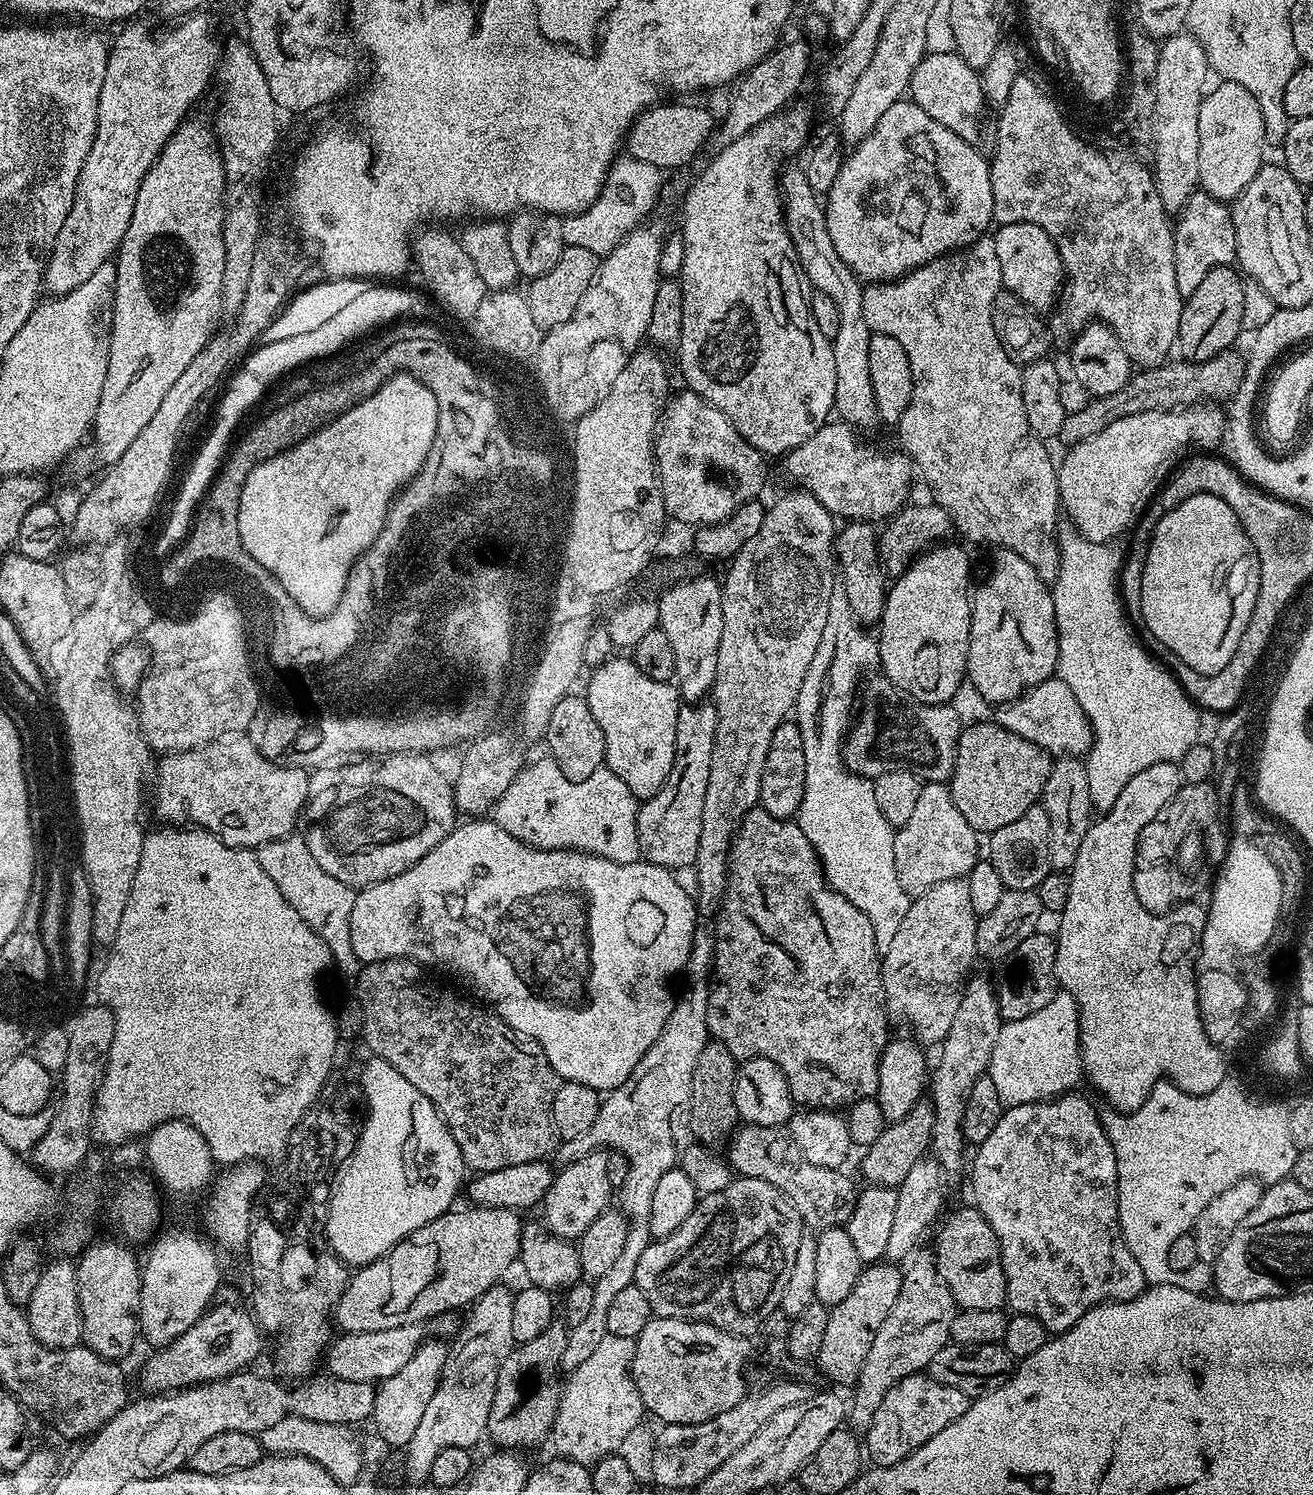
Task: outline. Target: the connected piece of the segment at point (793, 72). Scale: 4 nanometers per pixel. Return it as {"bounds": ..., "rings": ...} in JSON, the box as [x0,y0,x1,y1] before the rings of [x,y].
{"bounds":[711,40,811,149],"rings":[[[800,40],[777,45],[770,55],[760,60],[741,77],[737,85],[739,88],[728,108],[726,118],[721,124],[719,121],[713,131],[711,143],[713,146],[715,145],[715,149],[725,148],[730,142],[742,138],[743,134],[774,113],[781,111],[795,99],[793,96],[803,84],[810,66],[809,48],[811,49],[811,47],[807,41]]]}

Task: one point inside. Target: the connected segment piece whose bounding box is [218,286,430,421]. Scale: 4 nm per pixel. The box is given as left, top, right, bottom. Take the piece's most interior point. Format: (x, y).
(376, 307)

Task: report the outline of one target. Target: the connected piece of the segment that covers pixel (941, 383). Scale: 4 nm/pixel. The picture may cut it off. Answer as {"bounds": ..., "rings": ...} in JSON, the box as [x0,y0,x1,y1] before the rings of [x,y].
{"bounds":[862,238,1062,582],"rings":[[[981,238],[965,248],[957,248],[954,252],[947,252],[936,260],[915,268],[906,273],[898,280],[887,282],[872,282],[864,289],[862,298],[862,314],[866,317],[866,326],[874,334],[890,334],[906,350],[906,358],[910,358],[910,374],[912,375],[912,397],[910,406],[906,406],[906,414],[902,414],[898,425],[900,431],[900,444],[905,456],[912,461],[913,465],[924,475],[928,488],[933,492],[935,503],[941,504],[948,511],[952,519],[953,529],[961,532],[968,540],[976,544],[992,544],[996,548],[1009,548],[1018,554],[1018,558],[1026,558],[1034,570],[1038,570],[1038,578],[1046,582],[1055,581],[1058,571],[1058,527],[1056,519],[1062,516],[1060,503],[1060,491],[1056,481],[1057,465],[1052,464],[1048,457],[1045,441],[1033,436],[1030,426],[1026,422],[1026,406],[1022,403],[1022,378],[1020,377],[1021,365],[1015,364],[1002,350],[1002,342],[998,342],[998,334],[994,334],[994,322],[992,321],[992,307],[994,306],[994,294],[1002,291],[1004,279],[1002,278],[1002,265],[998,263],[998,250],[996,241],[992,238]]]}

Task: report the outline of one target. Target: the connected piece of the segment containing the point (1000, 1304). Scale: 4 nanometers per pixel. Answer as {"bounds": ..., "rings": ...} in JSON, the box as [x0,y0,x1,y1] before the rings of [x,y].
{"bounds":[934,1206,1008,1309],"rings":[[[974,1206],[967,1207],[950,1213],[948,1217],[945,1215],[939,1221],[935,1229],[935,1232],[937,1231],[936,1252],[934,1251],[936,1268],[961,1309],[1003,1309],[1008,1295],[996,1235],[990,1222],[986,1222],[986,1218],[978,1209]]]}

